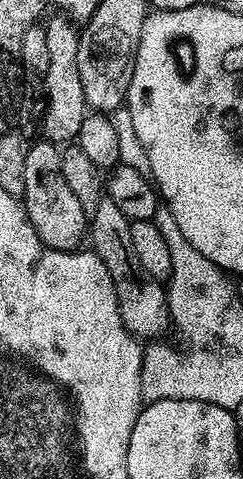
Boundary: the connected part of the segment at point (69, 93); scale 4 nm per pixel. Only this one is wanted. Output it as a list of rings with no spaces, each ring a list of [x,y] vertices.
[[[53,18],[50,22],[44,23],[48,54],[48,72],[45,80],[51,85],[47,88],[49,100],[45,110],[45,122],[43,118],[43,130],[45,126],[44,137],[54,144],[74,141],[83,120],[87,117],[85,97],[82,94],[82,84],[77,70],[79,30],[78,27],[73,27],[76,25],[72,21],[61,18]]]

